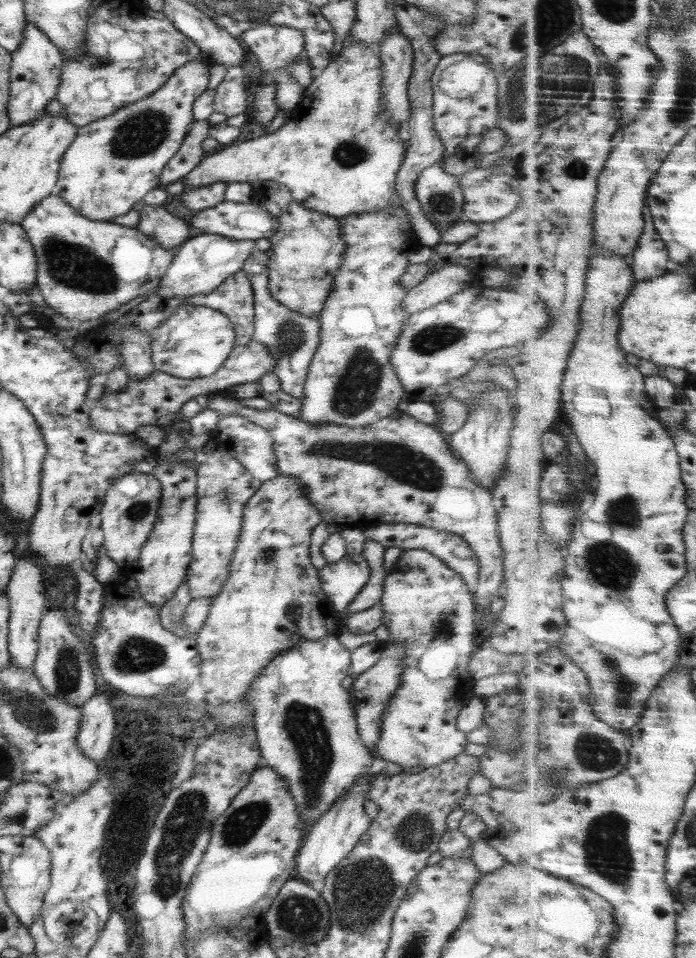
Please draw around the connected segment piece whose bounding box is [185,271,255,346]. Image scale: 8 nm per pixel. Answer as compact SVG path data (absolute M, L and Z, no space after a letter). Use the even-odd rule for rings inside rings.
M243 271L224 280L209 294L185 298L196 306L206 306L223 312L235 330L235 345L244 346L253 340L255 329L253 290L250 280Z

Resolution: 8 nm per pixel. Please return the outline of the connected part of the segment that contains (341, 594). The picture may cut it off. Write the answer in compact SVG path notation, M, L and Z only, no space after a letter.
M347 554L338 562L327 562L319 570L319 577L328 604L338 613L346 612L348 605L368 582L370 573L362 554Z

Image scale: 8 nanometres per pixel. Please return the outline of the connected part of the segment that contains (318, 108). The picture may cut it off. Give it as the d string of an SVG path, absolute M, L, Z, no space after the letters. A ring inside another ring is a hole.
M349 32L338 57L330 60L326 68L316 73L304 91L308 98L312 98L310 108L299 104L292 110L290 121L282 128L257 138L243 137L242 140L204 155L181 181L195 187L214 182L253 184L259 180L271 180L287 186L294 200L304 205L304 208L338 220L352 214L388 209L388 206L394 205L394 201L398 200L395 180L405 154L406 139L400 136L400 124L379 120L383 108L380 106L381 60L378 48L363 46Z

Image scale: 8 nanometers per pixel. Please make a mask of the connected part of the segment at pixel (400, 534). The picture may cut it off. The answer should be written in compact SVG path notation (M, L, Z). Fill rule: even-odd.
M377 523L364 526L363 533L367 540L373 540L384 548L396 546L405 549L424 549L443 560L466 583L467 589L472 593L477 586L479 562L470 545L461 537L451 532L436 530L435 528L421 527L406 523Z

